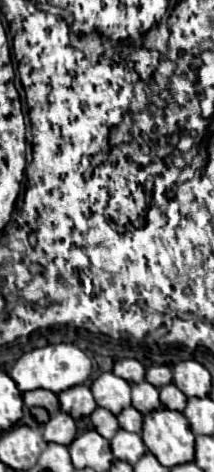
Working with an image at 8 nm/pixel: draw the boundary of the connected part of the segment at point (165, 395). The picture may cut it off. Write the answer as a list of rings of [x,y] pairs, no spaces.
[[[173,383],[161,387],[159,393],[161,393],[161,401],[163,401],[163,405],[167,409],[175,409],[175,411],[183,411],[185,409],[187,399],[185,399],[185,395],[181,395],[181,391],[177,391],[177,387],[173,387]]]

